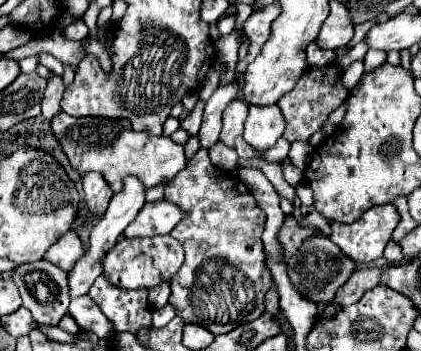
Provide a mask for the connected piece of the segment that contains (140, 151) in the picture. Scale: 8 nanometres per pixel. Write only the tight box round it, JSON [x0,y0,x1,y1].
[52,112,186,192]

